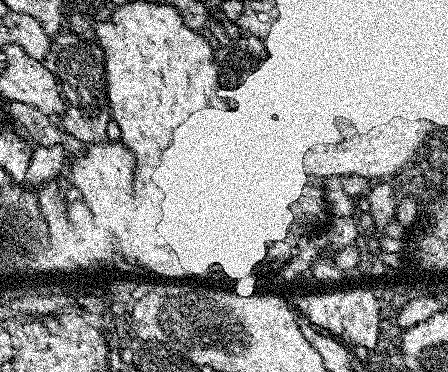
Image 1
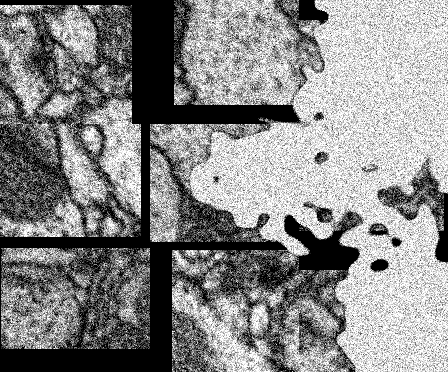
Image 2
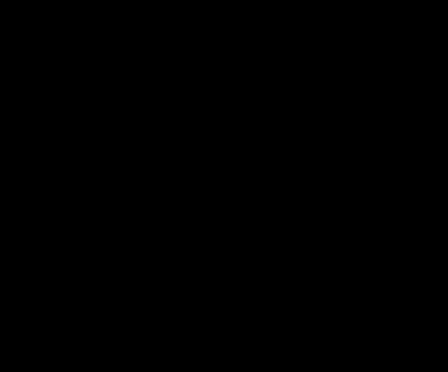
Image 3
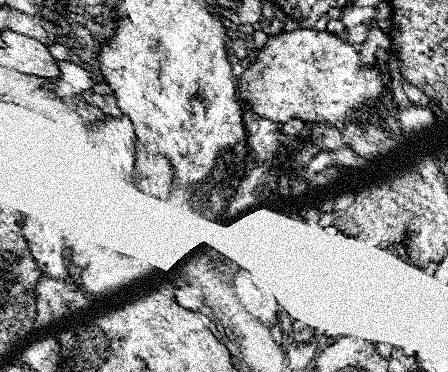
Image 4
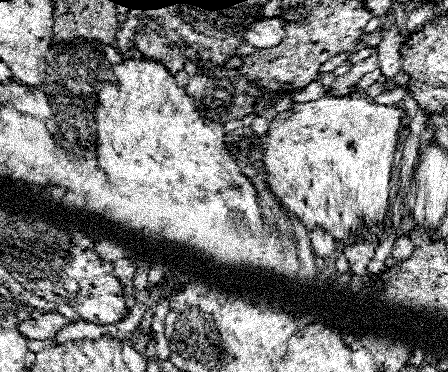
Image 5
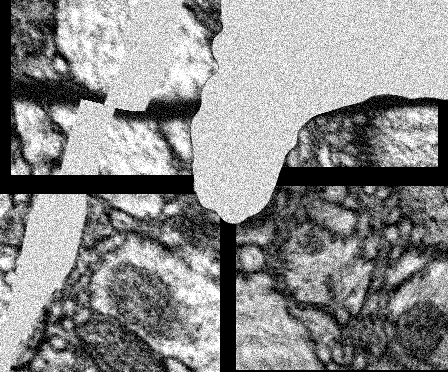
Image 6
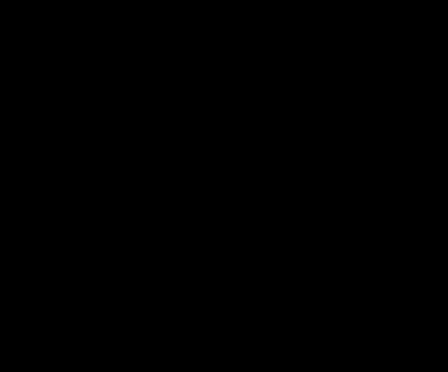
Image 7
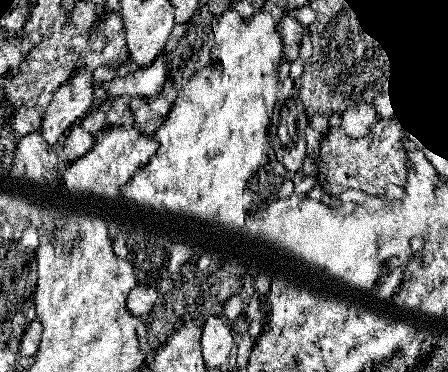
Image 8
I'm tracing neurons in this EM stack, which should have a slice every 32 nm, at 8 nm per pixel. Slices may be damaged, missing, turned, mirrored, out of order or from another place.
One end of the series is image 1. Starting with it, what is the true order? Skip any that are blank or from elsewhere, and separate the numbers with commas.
1, 2, 6, 5, 8, 4

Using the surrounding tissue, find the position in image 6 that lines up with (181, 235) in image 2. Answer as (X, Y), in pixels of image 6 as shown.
(163, 203)

